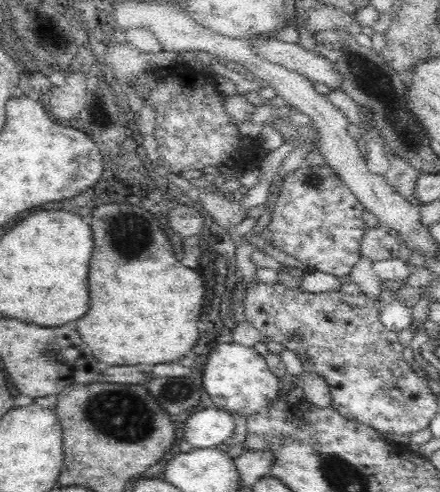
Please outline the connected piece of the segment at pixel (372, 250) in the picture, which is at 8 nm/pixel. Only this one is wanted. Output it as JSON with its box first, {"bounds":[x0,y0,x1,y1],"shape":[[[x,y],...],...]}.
{"bounds":[360,225,399,261],"shape":[[[378,225],[376,228],[367,228],[360,243],[362,258],[374,261],[386,261],[398,258],[399,240],[390,235],[388,229]]]}

